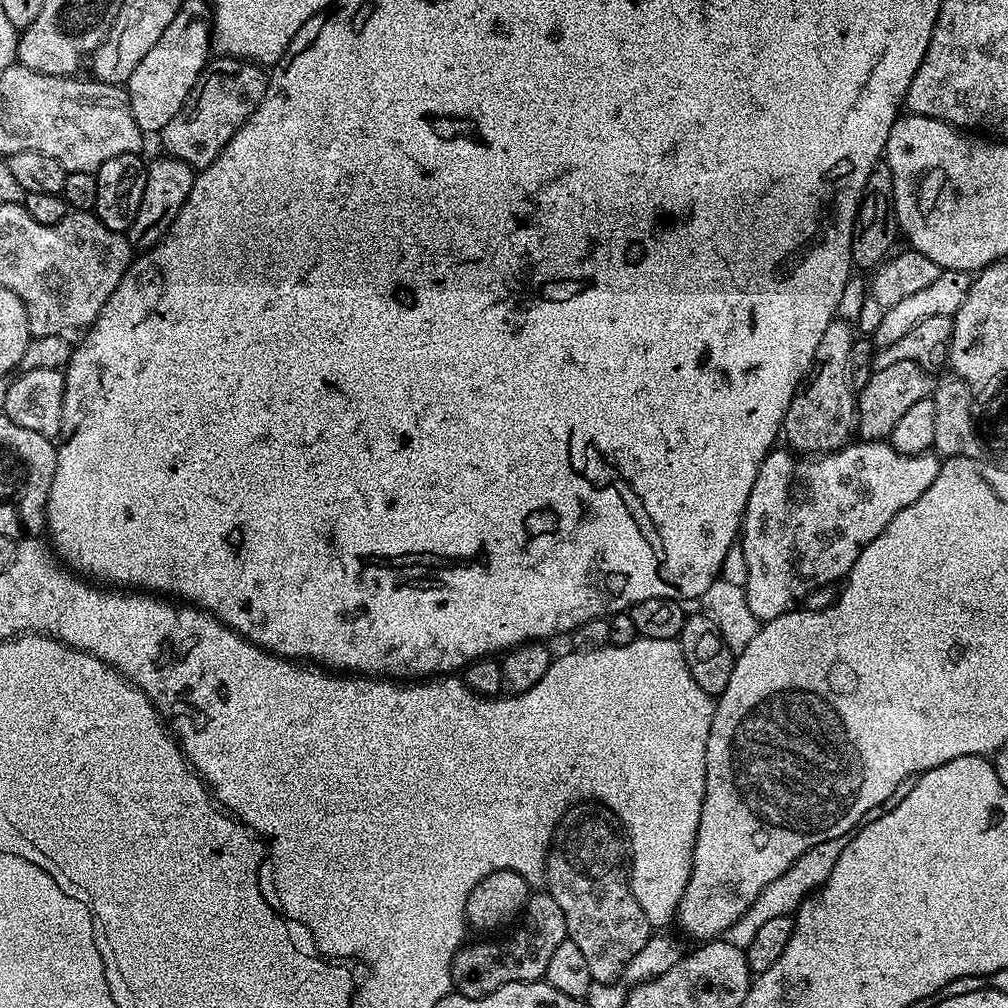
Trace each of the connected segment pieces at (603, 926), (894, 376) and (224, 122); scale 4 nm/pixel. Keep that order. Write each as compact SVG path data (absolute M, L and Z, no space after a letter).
M576 802L567 809L556 833L552 835L552 846L548 853L546 890L558 902L562 918L566 918L568 939L582 950L590 966L593 981L611 985L619 981L624 967L631 965L635 955L642 950L648 939L653 936L652 923L646 918L638 898L632 893L630 868L626 863L626 840L621 825L610 809L595 802Z
M899 360L885 368L875 369L873 376L864 384L864 389L859 389L856 397L856 411L858 413L858 434L860 440L884 440L891 437L894 426L901 420L902 414L914 406L914 402L922 402L929 399L934 392L934 380L931 380L929 373L922 367L909 360Z
M217 55L209 59L182 110L178 110L178 114L174 114L174 118L170 118L170 122L166 122L158 134L158 140L164 143L163 151L186 162L194 170L210 166L210 162L222 154L226 142L234 138L246 118L258 110L267 89L268 76L261 65L240 60L237 56Z

